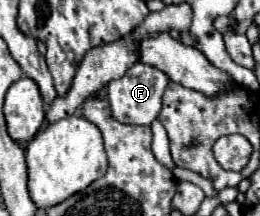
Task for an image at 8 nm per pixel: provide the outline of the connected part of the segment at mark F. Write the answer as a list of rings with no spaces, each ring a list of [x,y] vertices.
[[[144,62],[132,64],[122,78],[112,80],[108,84],[108,102],[112,106],[114,118],[124,122],[124,124],[140,124],[140,126],[152,124],[152,120],[156,120],[158,114],[160,114],[162,96],[164,96],[164,90],[166,90],[168,82],[170,80],[162,70],[158,70],[154,66],[148,66]]]

